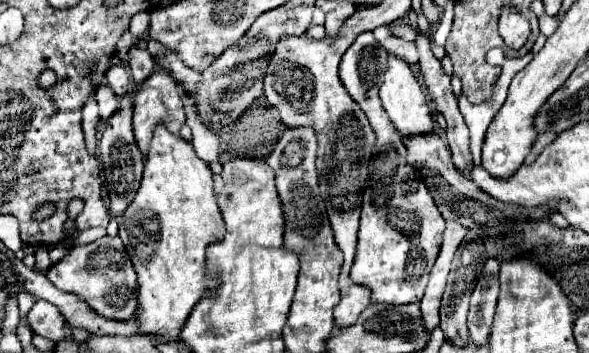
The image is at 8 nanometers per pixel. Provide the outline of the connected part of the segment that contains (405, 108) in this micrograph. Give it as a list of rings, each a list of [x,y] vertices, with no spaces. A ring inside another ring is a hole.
[[[393,54],[387,56],[387,70],[383,74],[383,84],[379,88],[379,98],[383,102],[383,110],[387,112],[389,120],[395,124],[395,128],[403,136],[413,136],[413,134],[427,134],[433,130],[433,116],[427,106],[427,96],[421,88],[421,84],[415,80],[409,64]]]

